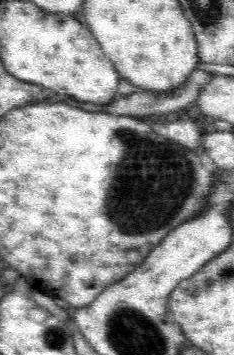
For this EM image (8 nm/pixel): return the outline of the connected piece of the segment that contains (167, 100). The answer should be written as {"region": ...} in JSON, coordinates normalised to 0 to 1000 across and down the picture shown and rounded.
{"region":[[[829,200],[812,223],[791,228],[791,239],[769,254],[744,254],[739,265],[641,265],[641,259],[573,259],[551,270],[496,268],[462,296],[462,313],[487,324],[692,324],[692,318],[735,318],[769,307],[812,307],[795,301],[803,290],[842,282],[842,262],[880,239],[880,231],[915,208]]]}

